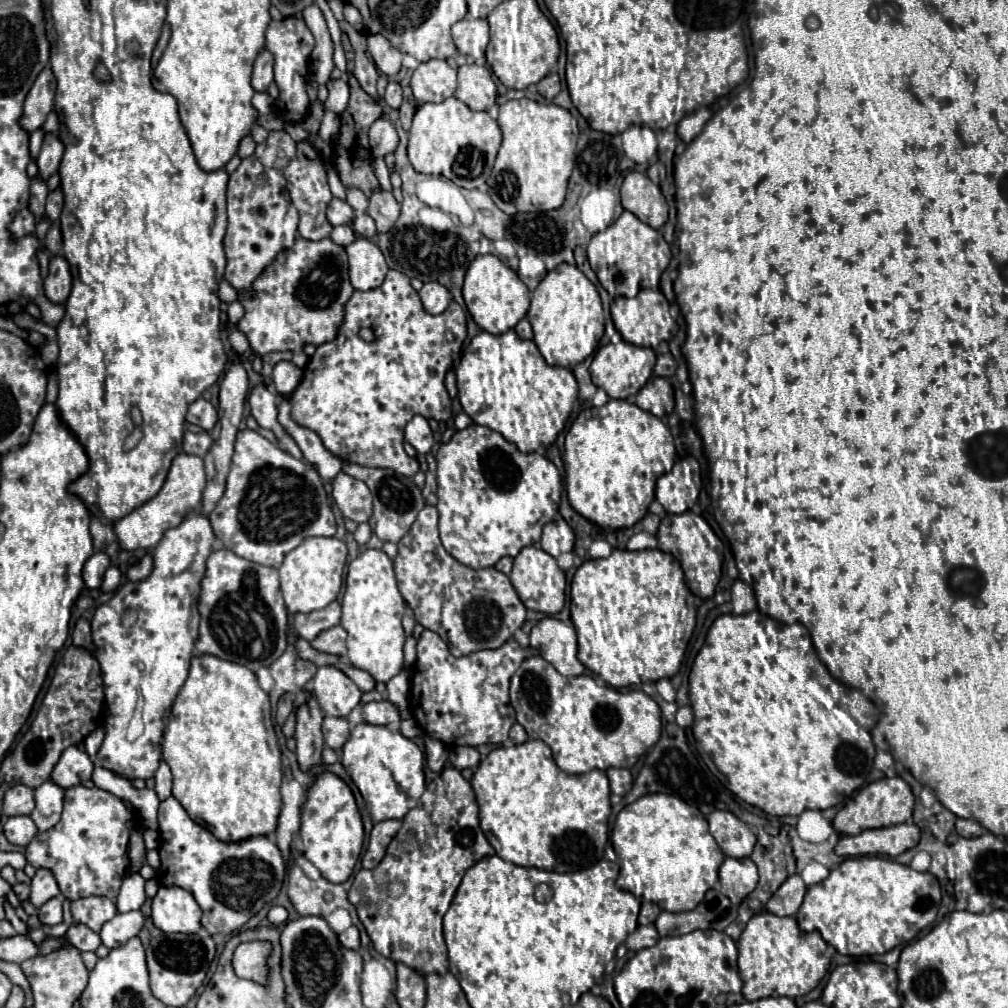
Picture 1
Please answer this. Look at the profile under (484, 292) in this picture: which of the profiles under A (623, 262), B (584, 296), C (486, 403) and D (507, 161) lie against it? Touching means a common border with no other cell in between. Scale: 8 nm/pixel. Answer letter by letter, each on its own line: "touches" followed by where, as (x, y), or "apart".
A: apart
B: touches (529, 305)
C: touches (496, 334)
D: apart

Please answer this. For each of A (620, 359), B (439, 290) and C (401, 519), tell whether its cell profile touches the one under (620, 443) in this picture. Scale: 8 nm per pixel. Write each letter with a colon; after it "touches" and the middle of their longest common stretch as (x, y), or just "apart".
A: touches (618, 398)
B: apart
C: apart

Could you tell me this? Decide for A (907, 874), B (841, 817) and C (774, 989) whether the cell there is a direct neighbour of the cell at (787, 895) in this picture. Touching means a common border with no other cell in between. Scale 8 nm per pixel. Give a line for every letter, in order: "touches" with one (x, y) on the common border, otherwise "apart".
A: touches (802, 900)
B: apart
C: touches (778, 914)

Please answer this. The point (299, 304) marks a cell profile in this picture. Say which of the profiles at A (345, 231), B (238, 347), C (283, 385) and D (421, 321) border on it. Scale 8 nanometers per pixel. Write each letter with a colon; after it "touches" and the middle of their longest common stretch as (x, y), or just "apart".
A: touches (335, 242)
B: touches (245, 336)
C: touches (296, 366)
D: touches (340, 324)

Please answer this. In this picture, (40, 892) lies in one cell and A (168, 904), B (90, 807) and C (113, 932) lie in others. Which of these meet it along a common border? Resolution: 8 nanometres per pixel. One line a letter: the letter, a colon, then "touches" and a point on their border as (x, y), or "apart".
A: apart
B: touches (53, 876)
C: apart

